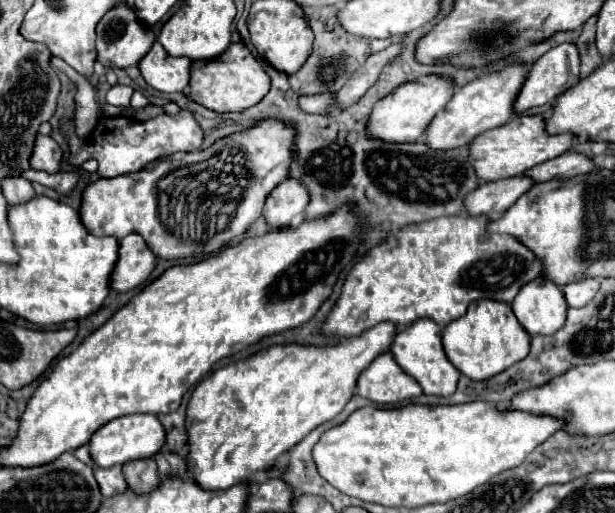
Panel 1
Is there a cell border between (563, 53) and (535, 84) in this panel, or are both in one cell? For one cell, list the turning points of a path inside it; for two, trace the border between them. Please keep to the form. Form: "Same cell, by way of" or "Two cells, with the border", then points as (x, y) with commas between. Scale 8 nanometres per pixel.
Same cell, by way of (534, 78)

